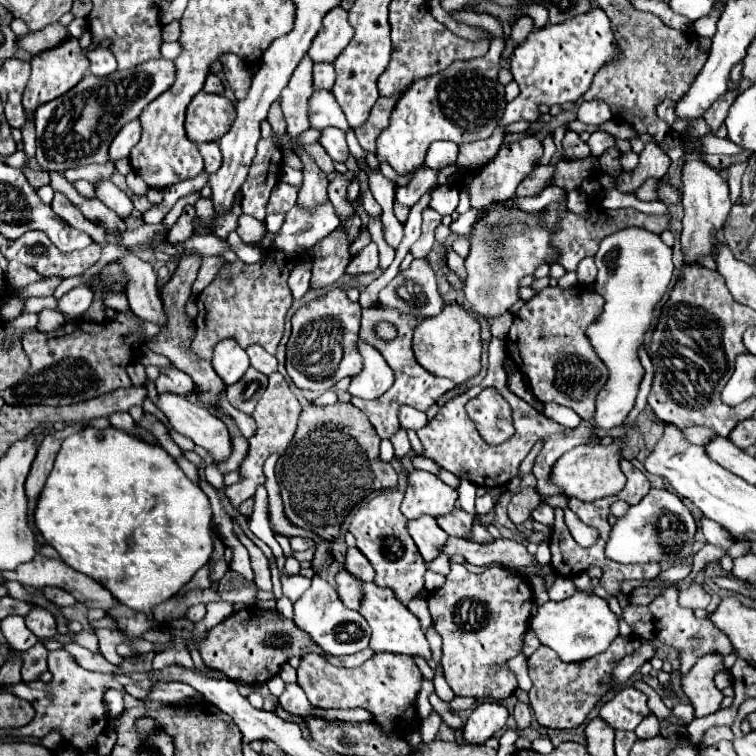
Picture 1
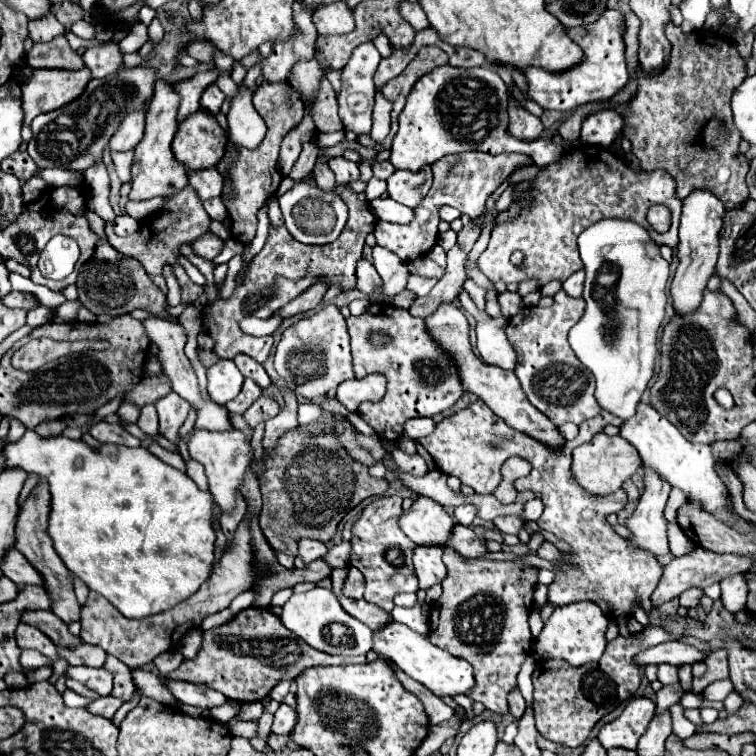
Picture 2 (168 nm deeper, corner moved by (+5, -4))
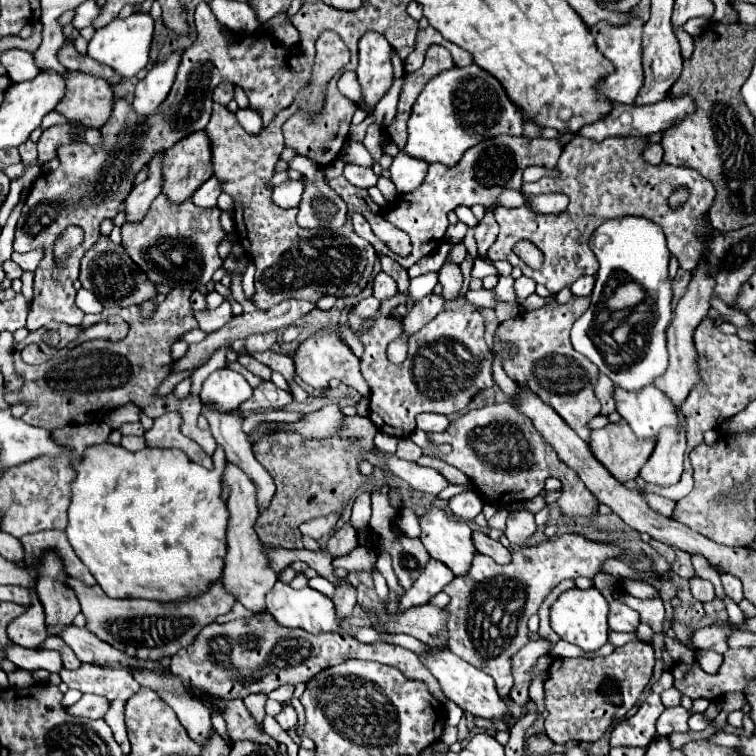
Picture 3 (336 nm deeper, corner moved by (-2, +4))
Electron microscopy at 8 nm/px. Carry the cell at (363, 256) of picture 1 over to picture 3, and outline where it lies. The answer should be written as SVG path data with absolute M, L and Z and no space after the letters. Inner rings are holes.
M384 272L376 274L376 278L374 278L374 298L384 302L384 300L390 300L394 296L396 296L396 282Z

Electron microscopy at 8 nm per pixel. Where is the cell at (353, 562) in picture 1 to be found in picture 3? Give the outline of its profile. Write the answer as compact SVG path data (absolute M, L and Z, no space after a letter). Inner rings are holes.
M340 584L336 586L334 594L334 606L336 606L336 616L340 620L346 620L352 616L352 610L356 606L356 588L352 584Z

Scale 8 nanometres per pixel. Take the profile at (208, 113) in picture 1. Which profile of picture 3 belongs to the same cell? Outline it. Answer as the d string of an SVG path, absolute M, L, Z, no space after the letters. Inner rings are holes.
M196 132L192 136L186 136L184 140L176 142L172 148L164 152L162 158L162 194L168 198L172 204L182 204L188 200L210 176L212 176L212 164L210 164L212 152L208 150L208 136L202 132Z

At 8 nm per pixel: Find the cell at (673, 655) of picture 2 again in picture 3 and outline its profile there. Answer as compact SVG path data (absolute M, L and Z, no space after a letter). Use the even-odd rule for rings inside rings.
M708 626L694 632L692 644L696 650L714 650L718 654L724 654L728 650L728 636L734 632L734 628L728 626Z

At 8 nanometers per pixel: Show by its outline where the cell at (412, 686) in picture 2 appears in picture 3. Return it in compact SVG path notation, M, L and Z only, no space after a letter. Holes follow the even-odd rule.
M262 612L260 618L248 620L232 620L226 624L212 622L200 630L192 646L182 648L172 656L170 670L186 684L194 688L204 688L212 692L212 696L220 696L224 700L230 698L246 698L250 694L270 694L282 684L306 684L322 670L342 664L346 660L374 660L380 664L388 664L404 672L404 676L412 680L420 680L428 684L430 692L446 702L446 696L440 692L438 680L430 674L430 670L422 664L422 660L402 648L388 642L372 642L362 644L348 634L336 632L320 632L310 634L300 628L280 628L268 612Z

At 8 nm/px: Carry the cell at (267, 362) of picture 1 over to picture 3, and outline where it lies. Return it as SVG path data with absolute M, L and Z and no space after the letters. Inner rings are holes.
M238 356L238 362L240 362L248 372L252 372L254 376L258 376L258 378L262 378L262 380L270 380L272 370L270 370L268 366L264 366L264 364L260 364L258 360L252 360L252 356Z

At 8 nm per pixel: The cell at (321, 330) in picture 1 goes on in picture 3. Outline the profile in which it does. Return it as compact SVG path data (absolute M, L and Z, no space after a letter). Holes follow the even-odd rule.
M326 334L326 336L316 336L316 338L306 338L298 350L296 350L296 356L294 356L294 364L296 364L296 374L306 382L310 384L312 388L328 388L328 382L332 378L338 378L340 382L356 388L364 398L370 396L370 386L366 384L364 376L360 374L360 362L358 358L354 356L354 352L342 344L342 340L336 336L336 334Z

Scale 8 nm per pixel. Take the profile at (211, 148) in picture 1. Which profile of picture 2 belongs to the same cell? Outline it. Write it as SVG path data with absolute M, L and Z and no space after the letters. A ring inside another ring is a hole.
M215 166L213 168L203 168L203 170L191 170L189 172L189 182L197 190L201 200L221 196L223 178L221 178L221 174L217 172Z

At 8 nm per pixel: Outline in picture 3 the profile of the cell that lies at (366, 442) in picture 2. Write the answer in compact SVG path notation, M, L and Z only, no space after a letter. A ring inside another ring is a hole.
M368 418L354 420L344 420L346 428L340 436L306 440L298 432L274 432L252 444L256 460L268 470L276 484L276 494L270 506L256 522L256 532L268 548L302 548L304 544L298 526L310 518L320 518L330 512L344 512L350 496L356 494L356 490L368 480L358 472L358 464L364 460L362 454L374 448L372 438L376 432L370 432L372 422Z

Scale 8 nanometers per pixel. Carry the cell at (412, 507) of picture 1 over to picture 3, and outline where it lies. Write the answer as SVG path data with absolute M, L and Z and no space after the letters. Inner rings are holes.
M432 508L420 518L422 544L432 558L440 560L454 576L464 576L478 554L472 542L472 530L466 522L452 520L444 510Z

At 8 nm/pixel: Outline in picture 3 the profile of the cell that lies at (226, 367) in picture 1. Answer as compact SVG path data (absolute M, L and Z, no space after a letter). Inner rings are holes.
M220 368L212 372L200 390L200 400L220 412L234 412L252 396L252 386L248 380L230 368Z

